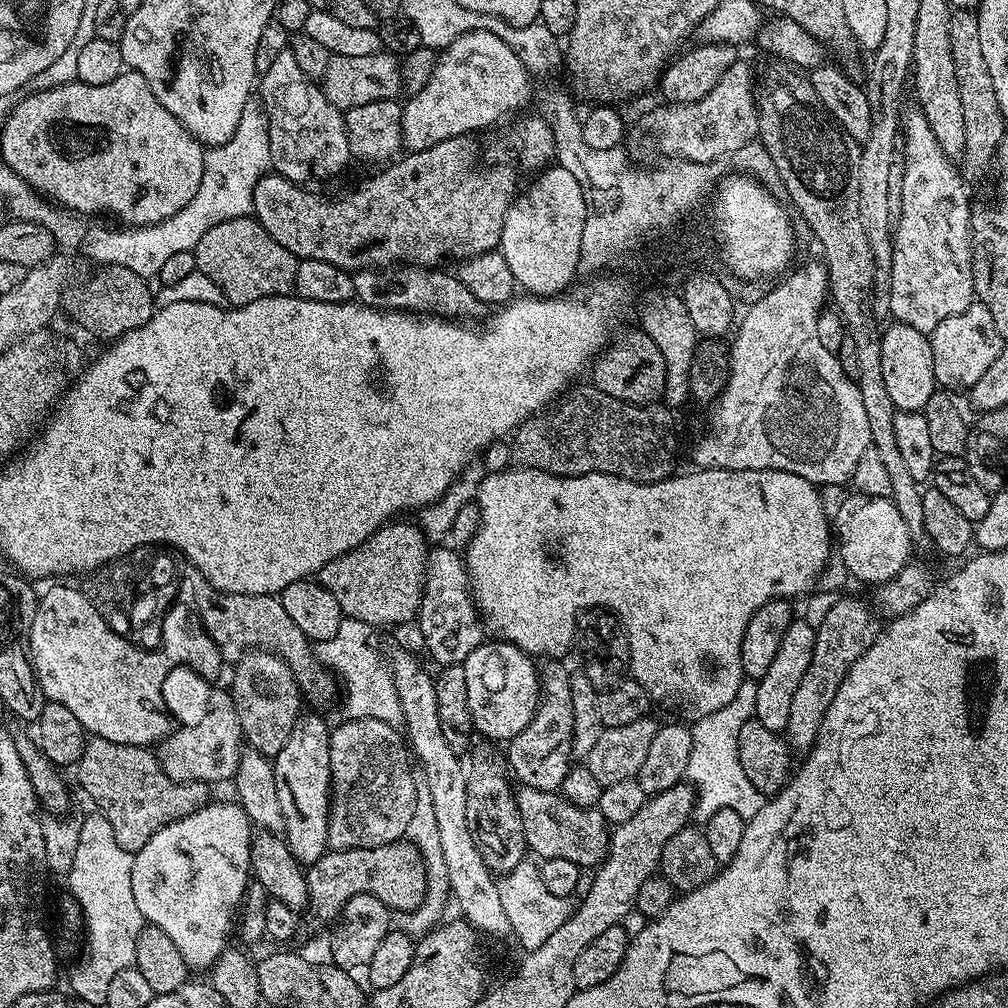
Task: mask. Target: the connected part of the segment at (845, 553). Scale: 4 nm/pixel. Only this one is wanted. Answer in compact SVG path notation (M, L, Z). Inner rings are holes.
M860 493L847 495L834 512L836 552L855 580L870 582L872 586L896 579L911 559L910 548L914 546L906 522L889 497L866 496Z

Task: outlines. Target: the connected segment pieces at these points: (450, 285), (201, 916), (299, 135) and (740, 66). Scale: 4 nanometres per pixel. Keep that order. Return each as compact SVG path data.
M413 264L361 268L352 273L356 300L368 308L391 310L394 312L418 312L441 318L483 317L486 306L466 288L451 271L440 272L439 267L419 268Z
M209 802L194 814L186 814L186 818L178 818L162 826L162 830L153 834L146 846L134 854L131 875L134 900L138 902L145 921L158 926L158 930L164 931L174 941L174 946L178 946L189 970L211 969L216 959L229 947L228 935L231 932L233 935L234 921L250 883L254 825L239 803L231 803Z
M291 50L278 54L270 70L258 80L258 99L264 105L270 130L270 154L275 175L303 185L312 175L332 176L350 161L344 112L324 97L324 89L311 80L294 59Z
M738 58L722 74L718 86L706 94L706 98L698 98L698 102L689 104L661 103L661 108L652 108L636 125L631 125L630 140L633 140L640 148L648 152L661 152L664 158L675 158L678 160L689 160L695 164L711 165L712 160L720 160L723 156L731 157L733 154L742 151L747 144L757 139L760 131L760 119L756 113L756 97L754 95L754 72L748 64L743 64L743 59Z

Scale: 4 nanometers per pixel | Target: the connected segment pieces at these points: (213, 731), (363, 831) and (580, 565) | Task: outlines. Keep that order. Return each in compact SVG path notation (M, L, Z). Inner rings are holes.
M216 690L211 693L209 710L202 722L177 727L168 733L165 740L160 741L158 759L165 774L178 782L202 782L215 786L223 780L231 781L235 777L244 743L244 733L240 730L240 719L231 691Z
M345 719L345 724L340 724L331 729L330 732L330 770L332 771L332 795L330 797L330 807L328 810L328 846L332 850L346 850L347 848L373 848L374 846L386 846L395 844L405 835L410 818L413 817L415 806L415 786L414 779L411 778L413 761L410 759L410 748L405 737L400 736L393 725L384 721Z
M508 466L505 472L492 472L489 476L485 475L481 479L474 497L475 507L480 507L480 521L476 524L476 533L472 536L472 541L468 544L468 552L463 553L464 566L468 570L468 579L472 585L472 594L478 605L480 619L486 629L489 637L497 640L507 640L508 643L518 646L522 651L527 652L533 658L564 658L568 651L573 651L574 641L576 638L576 619L582 612L587 612L589 608L602 608L609 612L614 612L620 620L620 625L628 634L628 667L630 669L631 679L637 680L646 690L649 701L665 704L668 708L673 708L676 712L681 712L683 719L688 722L695 722L703 718L706 714L714 714L714 710L722 710L722 706L726 706L726 702L731 702L734 694L738 694L738 686L745 683L746 677L742 670L742 662L740 661L740 647L742 646L742 634L746 634L746 626L750 626L750 618L754 618L754 614L762 606L766 606L766 602L771 600L782 600L785 598L793 598L792 596L800 596L803 592L808 592L817 587L817 580L820 572L827 566L830 557L834 552L834 534L830 529L830 516L824 507L824 501L821 500L821 489L815 484L811 484L806 478L798 478L798 474L790 474L782 470L722 470L721 468L701 468L699 470L691 470L685 476L673 474L667 480L655 480L653 484L639 484L638 482L630 482L621 476L614 474L582 474L581 476L555 476L549 472L542 470L534 470L533 468L521 468L519 466ZM548 540L561 540L564 543L564 564L555 564L548 557L548 552L544 547L547 546Z

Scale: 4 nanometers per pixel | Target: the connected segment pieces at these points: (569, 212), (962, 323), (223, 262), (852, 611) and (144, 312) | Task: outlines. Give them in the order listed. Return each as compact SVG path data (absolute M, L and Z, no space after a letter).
M549 166L539 173L540 176L528 189L521 191L517 195L516 201L510 206L510 214L506 214L506 226L502 226L502 238L500 239L500 246L498 251L504 255L506 262L510 266L510 271L514 274L517 285L525 293L534 296L558 296L565 291L564 288L576 276L576 271L581 271L582 261L580 258L580 251L582 250L582 230L586 226L586 198L582 194L582 186L578 186L578 178L574 178L574 174L570 174L570 170L561 168L559 166Z
M979 302L966 306L962 314L953 314L943 322L938 322L938 326L930 333L930 339L934 354L934 378L944 390L972 388L974 382L978 382L983 372L994 363L994 358L998 358L1002 343L998 326L994 326L994 318L990 318L990 310L986 310L986 306Z
M252 216L230 218L210 226L195 248L196 271L206 274L222 290L229 305L258 302L258 298L289 295L296 287L298 257L286 246L274 242L270 234Z
M843 596L836 598L841 598L841 600L834 601L829 606L828 613L821 618L820 624L815 625L814 654L810 658L810 666L806 666L806 674L802 674L802 682L798 682L798 691L794 694L793 700L790 701L790 719L786 722L783 735L787 739L789 749L796 754L807 754L815 748L820 727L826 718L826 710L830 710L830 702L834 702L834 694L838 694L850 666L854 666L854 662L858 662L858 658L862 658L862 654L866 654L868 647L876 641L876 637L882 631L881 617L869 601L868 605L864 600L855 600L852 596Z
M109 264L99 269L100 274L94 277L84 296L84 304L80 310L83 326L94 335L111 342L120 339L130 330L138 330L147 320L152 319L154 311L154 292L145 277L134 274L134 270L126 270L126 266Z

